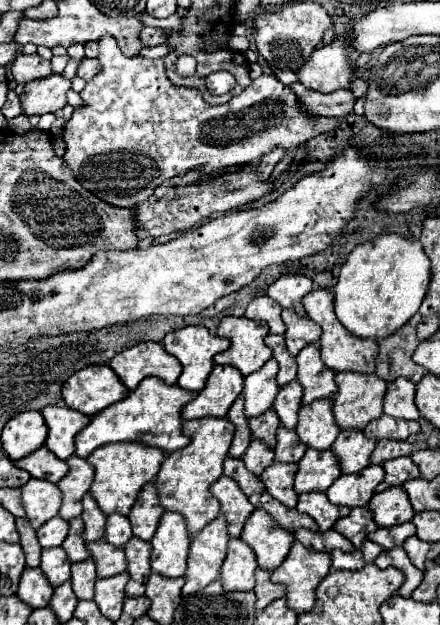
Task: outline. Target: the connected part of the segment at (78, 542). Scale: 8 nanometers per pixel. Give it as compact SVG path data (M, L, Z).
M82 518L70 520L70 532L68 532L68 536L62 544L62 548L66 550L70 562L84 562L86 558L90 558L90 554L86 552L84 540L82 540L82 530L84 530Z

